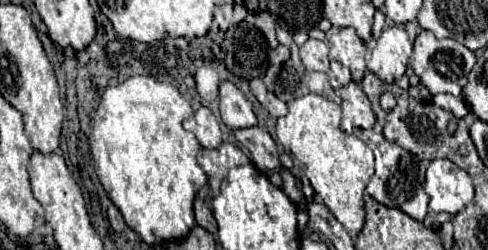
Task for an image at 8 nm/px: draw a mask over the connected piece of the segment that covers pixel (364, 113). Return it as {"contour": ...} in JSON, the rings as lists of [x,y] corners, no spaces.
{"contour":[[[351,81],[349,85],[341,87],[339,97],[343,99],[341,107],[343,107],[343,121],[341,121],[341,129],[351,133],[353,127],[361,127],[361,129],[371,129],[375,125],[375,113],[371,109],[371,103],[367,99],[367,95],[363,93],[361,85]]]}

